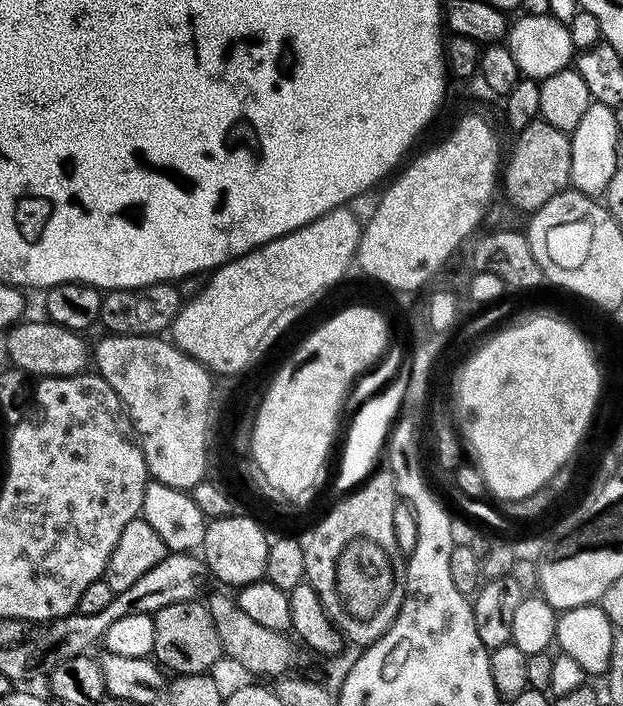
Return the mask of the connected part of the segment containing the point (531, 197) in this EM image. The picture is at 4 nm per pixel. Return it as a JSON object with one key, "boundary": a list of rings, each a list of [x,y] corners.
{"boundary":[[[537,118],[517,133],[515,139],[514,148],[509,160],[507,157],[502,172],[502,188],[504,184],[506,196],[514,207],[524,211],[525,214],[531,214],[545,205],[554,194],[563,192],[569,187],[572,176],[571,137]]]}

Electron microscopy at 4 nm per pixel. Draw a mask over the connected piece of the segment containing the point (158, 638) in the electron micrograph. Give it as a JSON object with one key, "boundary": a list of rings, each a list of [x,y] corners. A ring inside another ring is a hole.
{"boundary":[[[199,599],[174,602],[174,606],[162,606],[162,610],[155,612],[152,621],[154,622],[152,656],[161,669],[181,676],[203,676],[211,673],[212,667],[222,660],[224,656],[222,642],[219,641],[217,627],[214,626],[214,618],[211,617],[207,603],[201,602]]]}

